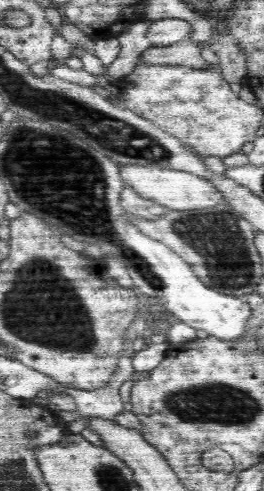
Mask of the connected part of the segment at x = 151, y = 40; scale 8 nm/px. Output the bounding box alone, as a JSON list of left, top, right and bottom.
[145,18,191,46]

